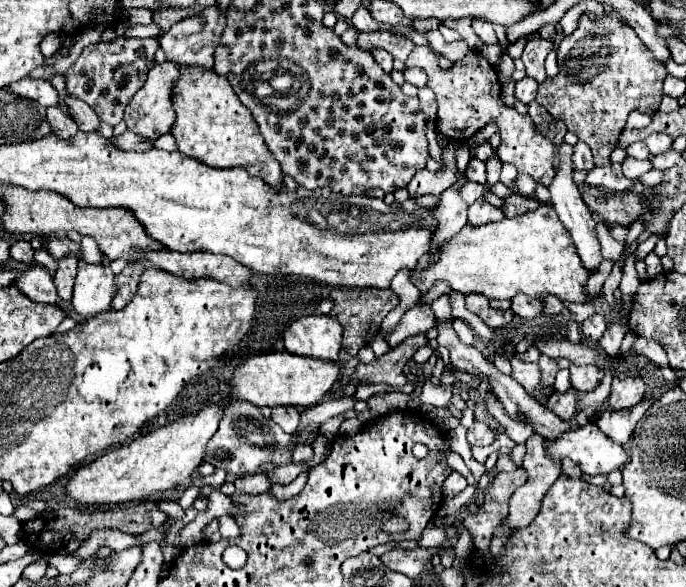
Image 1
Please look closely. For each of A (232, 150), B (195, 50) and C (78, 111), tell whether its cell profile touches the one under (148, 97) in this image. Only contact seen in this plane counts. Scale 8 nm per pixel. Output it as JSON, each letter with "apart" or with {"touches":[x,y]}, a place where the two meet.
{"A":{"touches":[171,98]},"B":{"touches":[173,61]},"C":"apart"}

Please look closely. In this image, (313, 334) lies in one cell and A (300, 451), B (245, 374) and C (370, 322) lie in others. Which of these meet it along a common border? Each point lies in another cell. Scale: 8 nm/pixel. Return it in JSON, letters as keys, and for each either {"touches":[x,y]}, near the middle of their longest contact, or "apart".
{"A":"apart","B":{"touches":[310,356]},"C":{"touches":[341,327]}}

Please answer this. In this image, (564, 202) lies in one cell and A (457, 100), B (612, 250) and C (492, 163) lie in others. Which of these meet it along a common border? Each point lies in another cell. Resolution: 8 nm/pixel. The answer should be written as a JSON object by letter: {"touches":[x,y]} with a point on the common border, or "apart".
{"A":{"touches":[552,180]},"B":{"touches":[599,242]},"C":"apart"}

